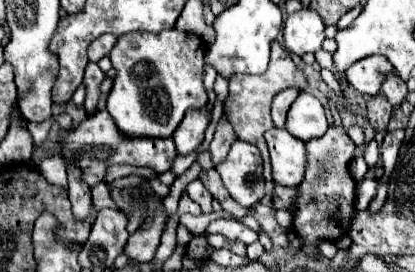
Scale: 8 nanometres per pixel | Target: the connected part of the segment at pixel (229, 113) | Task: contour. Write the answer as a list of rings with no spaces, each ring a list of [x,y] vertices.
[[[272,42],[272,54],[270,54],[270,66],[264,74],[260,76],[252,76],[252,74],[234,74],[230,78],[230,94],[224,102],[224,114],[226,118],[232,122],[236,134],[240,140],[246,140],[250,144],[254,144],[264,160],[264,178],[268,184],[272,184],[272,174],[270,174],[270,156],[268,156],[268,148],[266,148],[266,140],[264,140],[264,132],[268,128],[272,128],[272,118],[270,118],[270,104],[272,98],[286,88],[296,88],[296,90],[306,90],[308,88],[308,80],[304,76],[302,70],[296,68],[296,64],[292,62],[288,50],[284,50],[278,42]]]

